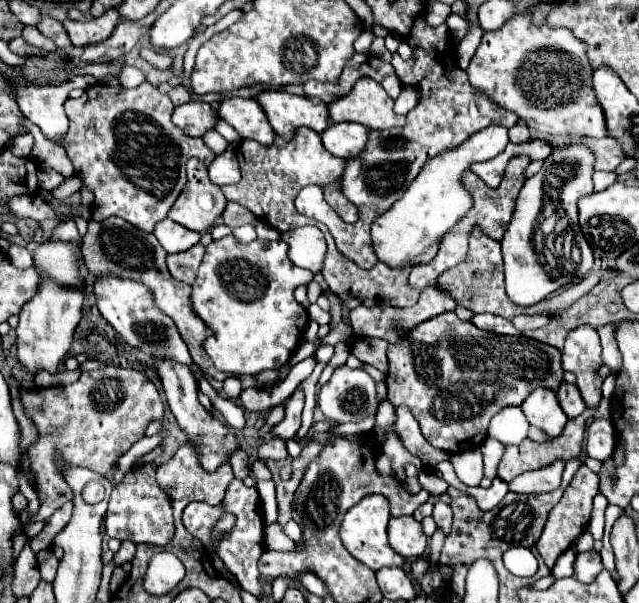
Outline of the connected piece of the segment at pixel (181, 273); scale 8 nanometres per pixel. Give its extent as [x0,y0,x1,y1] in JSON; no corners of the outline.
[167,244,205,284]

